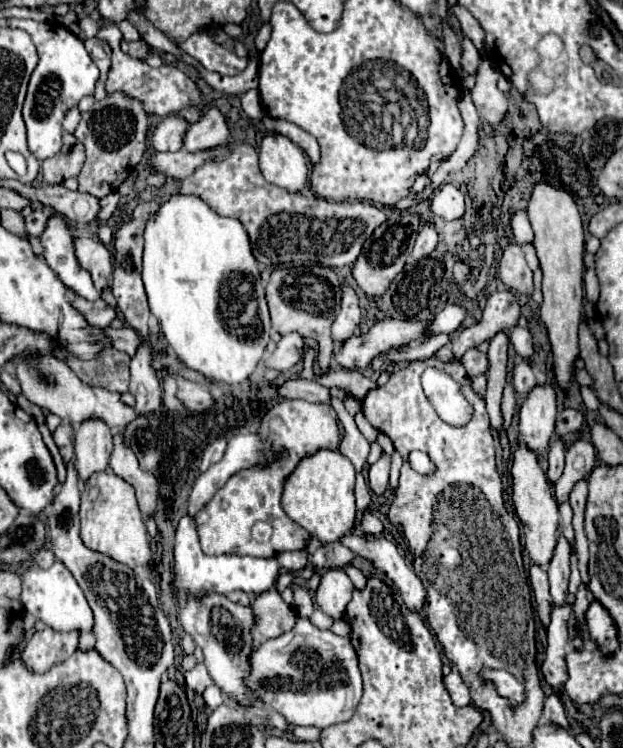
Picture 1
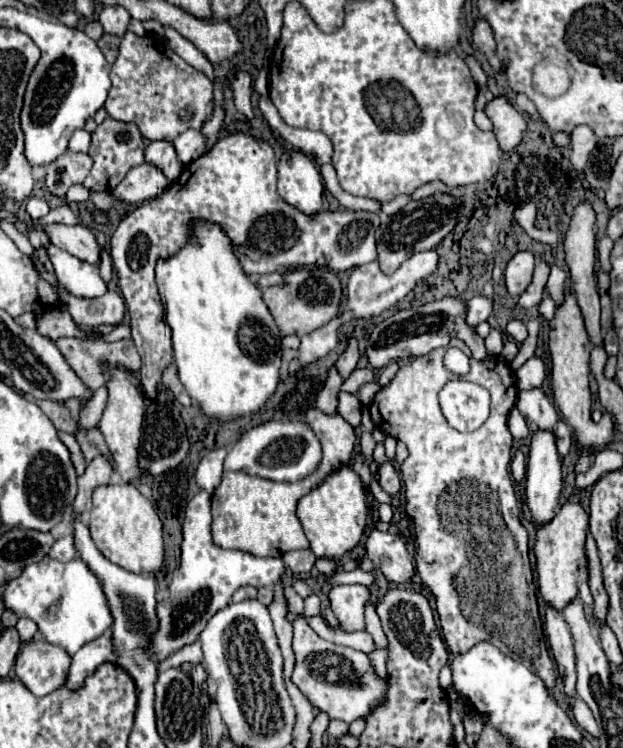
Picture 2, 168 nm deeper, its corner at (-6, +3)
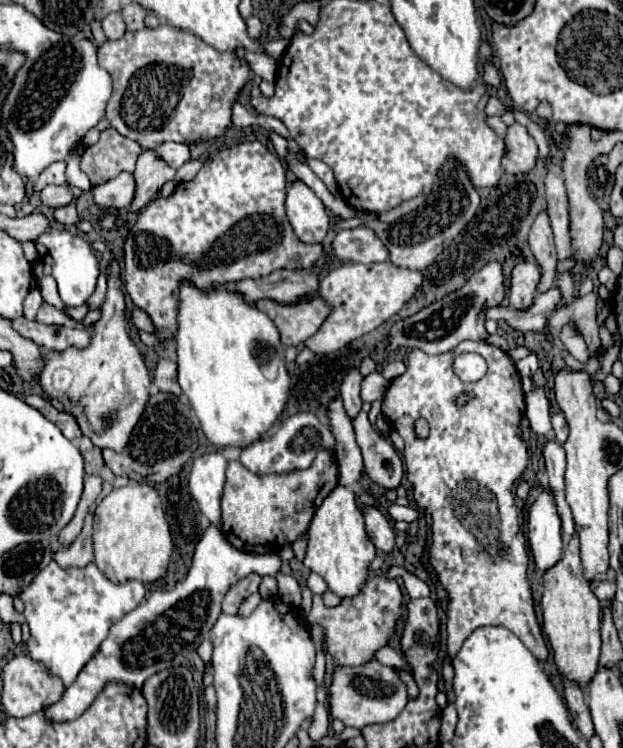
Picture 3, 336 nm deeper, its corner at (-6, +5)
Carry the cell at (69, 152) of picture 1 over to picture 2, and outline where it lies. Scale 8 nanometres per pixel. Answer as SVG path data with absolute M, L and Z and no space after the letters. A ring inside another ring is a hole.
M64 152L46 166L46 186L50 194L64 196L72 184L82 184L92 168L92 158L84 152Z

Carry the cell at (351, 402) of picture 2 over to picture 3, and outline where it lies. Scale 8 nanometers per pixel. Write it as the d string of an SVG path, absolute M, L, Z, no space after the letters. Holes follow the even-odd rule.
M360 412L352 424L370 480L384 490L398 488L404 478L404 464L394 444L372 428L366 412Z

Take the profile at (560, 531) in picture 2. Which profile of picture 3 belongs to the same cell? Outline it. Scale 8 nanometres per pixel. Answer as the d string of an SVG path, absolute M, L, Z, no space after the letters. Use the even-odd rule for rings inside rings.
M576 534L568 540L562 560L544 574L544 594L542 594L542 608L544 608L544 632L548 634L554 664L564 680L576 682L582 690L588 688L592 682L598 660L600 660L600 602L592 594L590 582L586 582L582 574L580 562L580 544Z

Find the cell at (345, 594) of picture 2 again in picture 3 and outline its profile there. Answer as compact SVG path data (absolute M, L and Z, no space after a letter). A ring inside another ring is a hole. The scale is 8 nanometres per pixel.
M374 576L366 582L362 594L354 598L344 598L340 606L326 608L318 594L312 596L312 610L306 616L310 624L320 624L326 634L328 652L336 666L362 666L374 660L374 654L386 646L396 630L396 622L402 616L402 590L396 580Z

